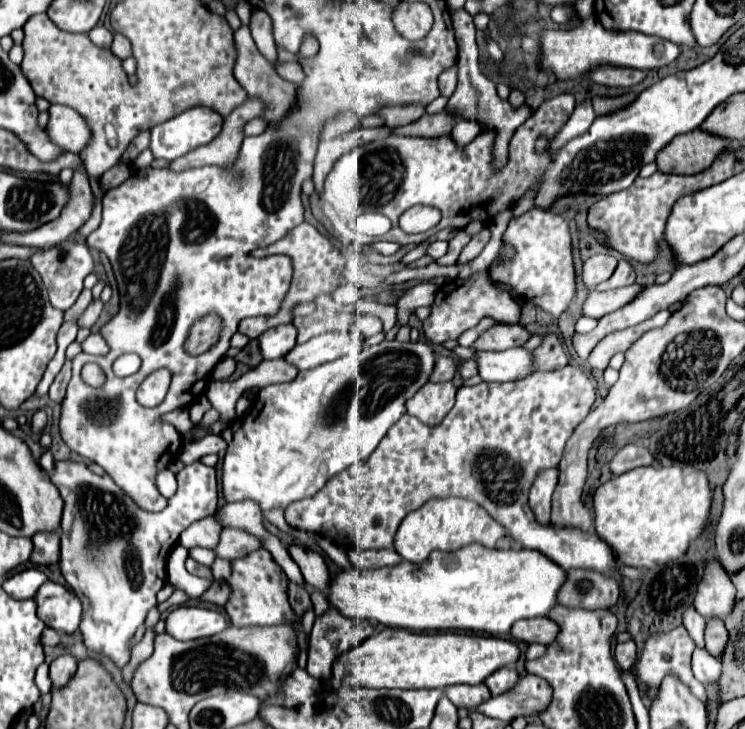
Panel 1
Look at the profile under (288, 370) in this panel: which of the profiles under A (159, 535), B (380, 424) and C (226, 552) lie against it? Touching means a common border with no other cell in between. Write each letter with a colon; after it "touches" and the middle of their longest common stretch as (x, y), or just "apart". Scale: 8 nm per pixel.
A: apart
B: touches (281, 382)
C: apart

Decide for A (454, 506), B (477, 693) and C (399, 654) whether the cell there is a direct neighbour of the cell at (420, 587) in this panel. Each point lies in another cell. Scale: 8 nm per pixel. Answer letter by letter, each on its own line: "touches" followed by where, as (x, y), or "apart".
A: touches (449, 551)
B: apart
C: touches (411, 630)

